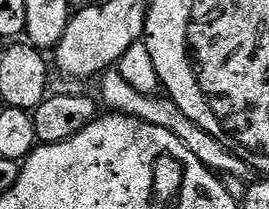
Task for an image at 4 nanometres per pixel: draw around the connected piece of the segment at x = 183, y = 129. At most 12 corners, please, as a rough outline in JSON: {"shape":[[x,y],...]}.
{"shape":[[103,72],[101,102],[174,132],[217,174],[249,178],[248,163],[199,129],[168,96],[139,93]]}

